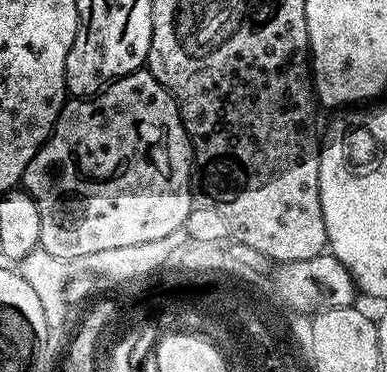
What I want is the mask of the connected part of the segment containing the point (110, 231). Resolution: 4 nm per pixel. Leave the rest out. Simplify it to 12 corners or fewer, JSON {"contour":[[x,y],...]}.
{"contour":[[139,69],[62,104],[21,186],[82,261],[186,225],[190,139]]}

